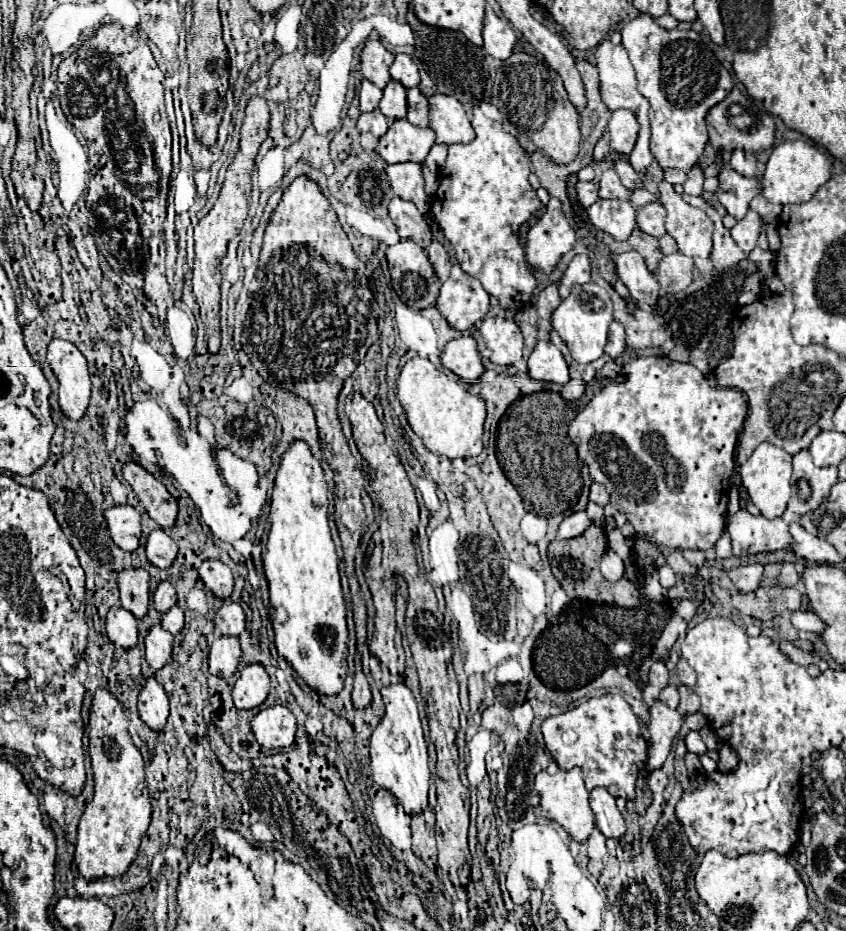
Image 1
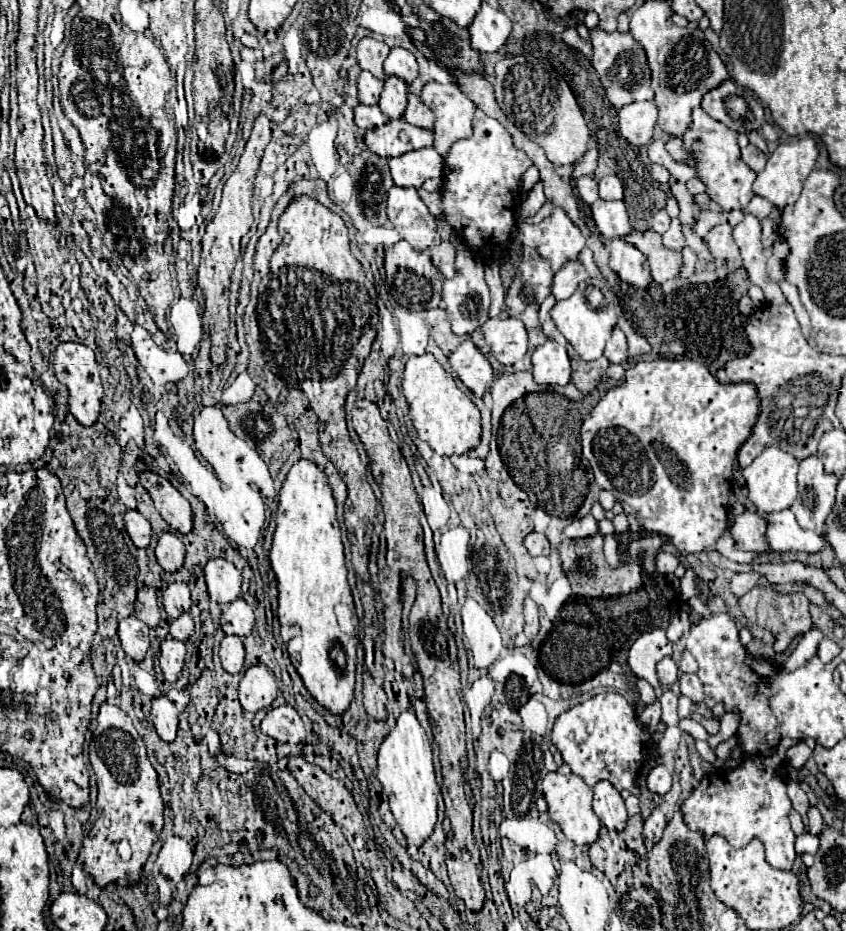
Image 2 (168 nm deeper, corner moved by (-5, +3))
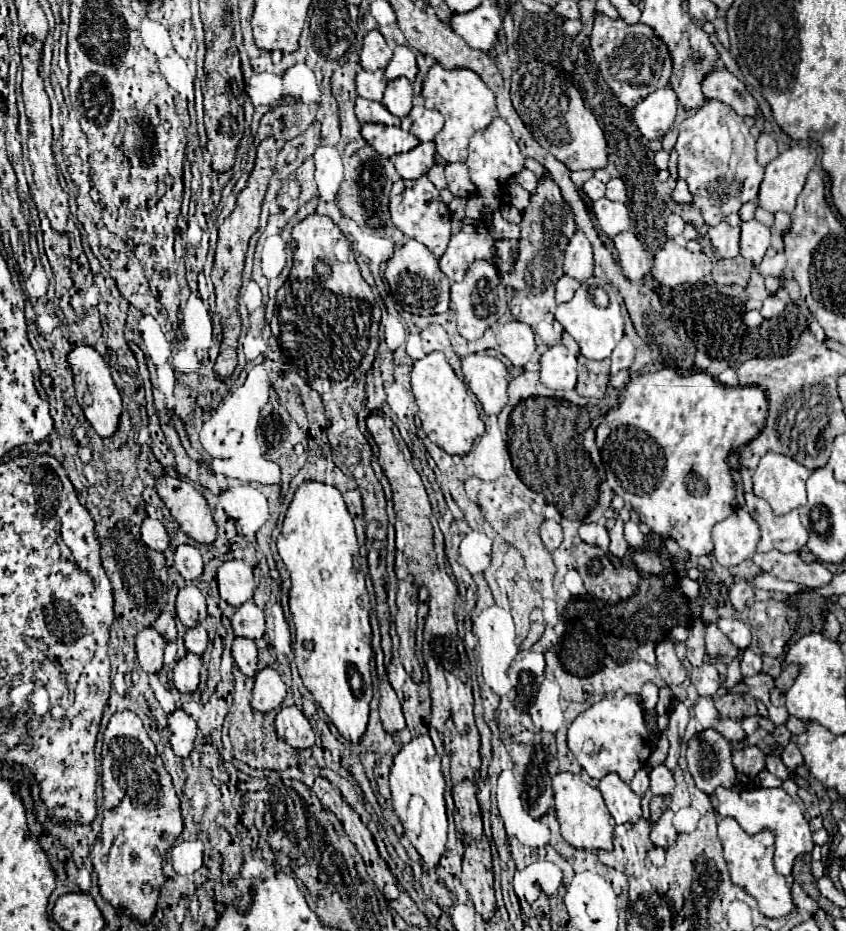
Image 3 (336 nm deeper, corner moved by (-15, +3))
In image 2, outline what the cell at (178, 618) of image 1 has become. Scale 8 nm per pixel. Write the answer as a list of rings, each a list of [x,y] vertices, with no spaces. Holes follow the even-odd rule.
[[[185,612],[185,614],[181,614],[177,620],[173,620],[171,626],[169,626],[169,634],[171,634],[175,640],[187,642],[189,636],[193,634],[193,620],[191,620],[191,616]]]

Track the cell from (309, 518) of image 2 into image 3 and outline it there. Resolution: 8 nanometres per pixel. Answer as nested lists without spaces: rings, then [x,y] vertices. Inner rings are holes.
[[[305,480],[287,510],[277,552],[291,576],[289,608],[295,622],[295,662],[303,684],[337,730],[357,742],[369,720],[371,626],[369,594],[359,570],[353,518],[341,492],[325,482]]]

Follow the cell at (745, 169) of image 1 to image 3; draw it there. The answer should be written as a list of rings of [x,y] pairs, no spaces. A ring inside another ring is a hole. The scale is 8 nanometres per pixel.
[[[761,132],[761,136],[757,138],[757,162],[761,164],[761,166],[767,166],[771,160],[775,160],[777,158],[777,144],[775,144],[775,140],[769,136],[769,134],[765,134],[765,132]]]

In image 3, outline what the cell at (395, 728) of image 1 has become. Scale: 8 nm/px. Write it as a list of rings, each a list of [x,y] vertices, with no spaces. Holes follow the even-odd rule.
[[[429,734],[415,736],[399,750],[399,754],[395,754],[389,782],[391,782],[393,808],[405,828],[405,836],[417,848],[425,864],[437,866],[447,842],[447,814],[443,798],[445,778],[441,772],[441,758],[435,752]]]

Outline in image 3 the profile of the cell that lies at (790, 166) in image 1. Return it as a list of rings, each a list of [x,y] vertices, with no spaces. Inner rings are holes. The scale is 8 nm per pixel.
[[[793,146],[781,152],[769,166],[759,190],[759,204],[767,212],[793,212],[807,174],[813,170],[817,150],[813,146]]]

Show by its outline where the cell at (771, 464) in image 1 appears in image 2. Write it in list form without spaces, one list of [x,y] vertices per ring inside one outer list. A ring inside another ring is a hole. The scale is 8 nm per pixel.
[[[765,448],[747,468],[743,468],[743,478],[747,482],[749,500],[763,512],[781,512],[791,508],[793,500],[797,498],[797,468],[799,462],[779,448]]]

